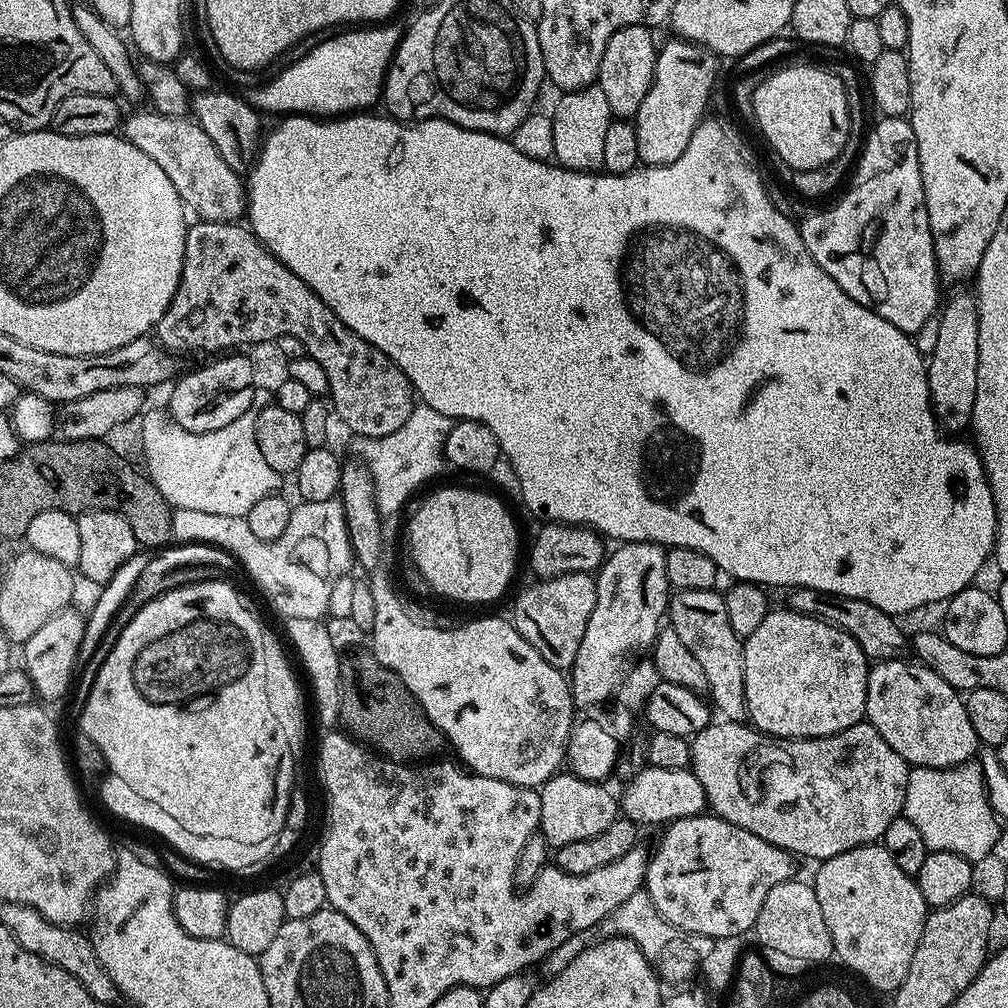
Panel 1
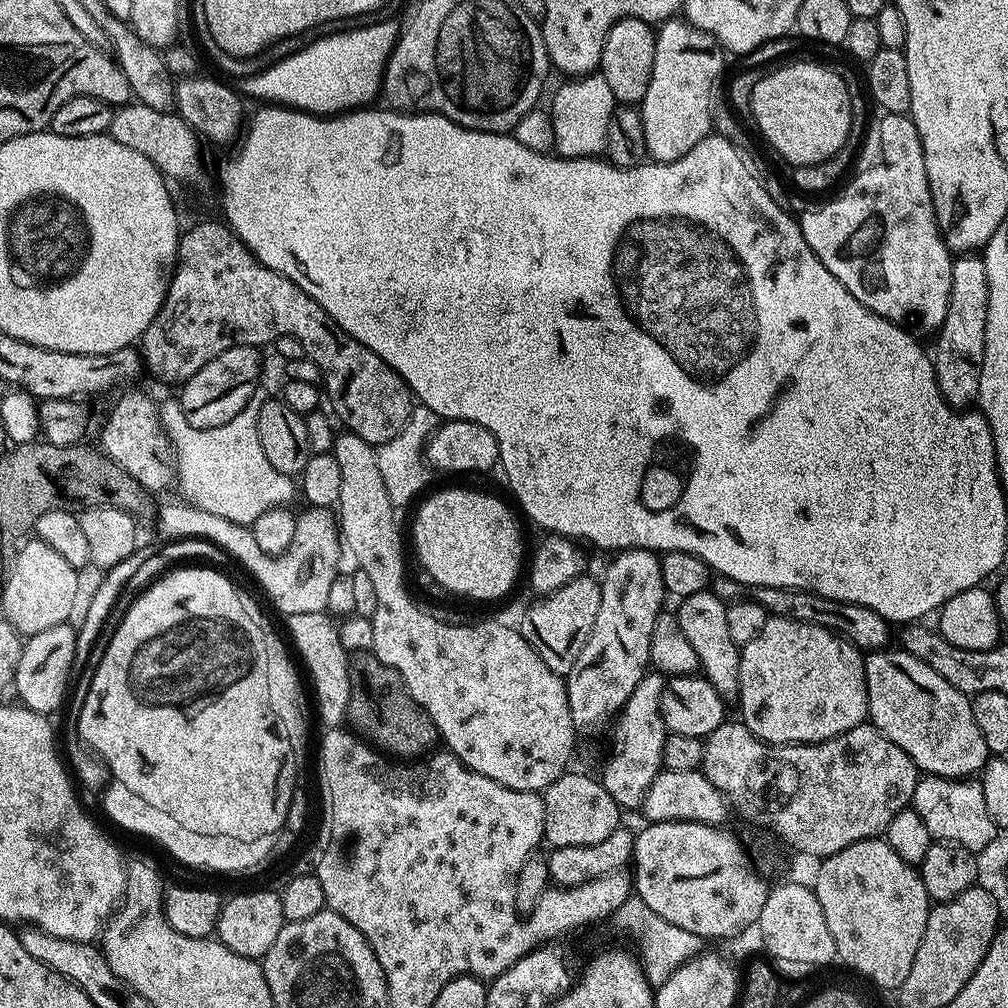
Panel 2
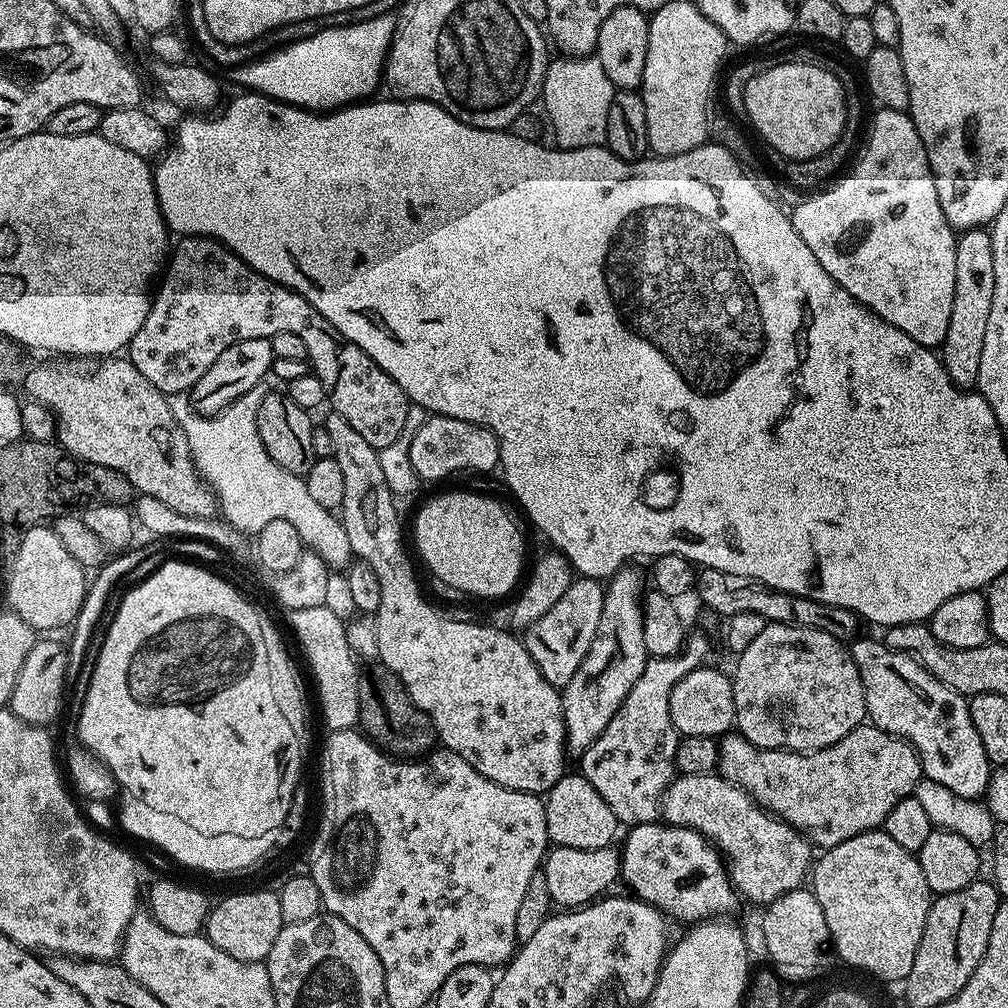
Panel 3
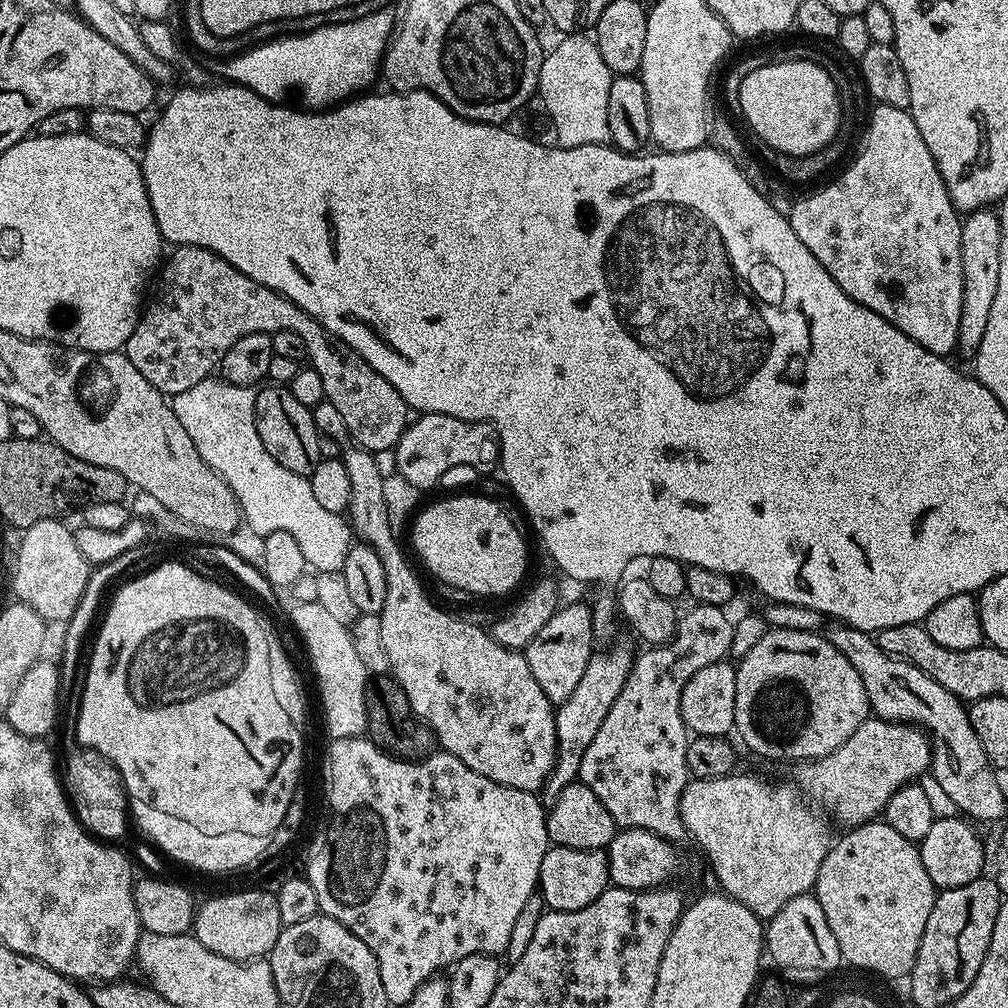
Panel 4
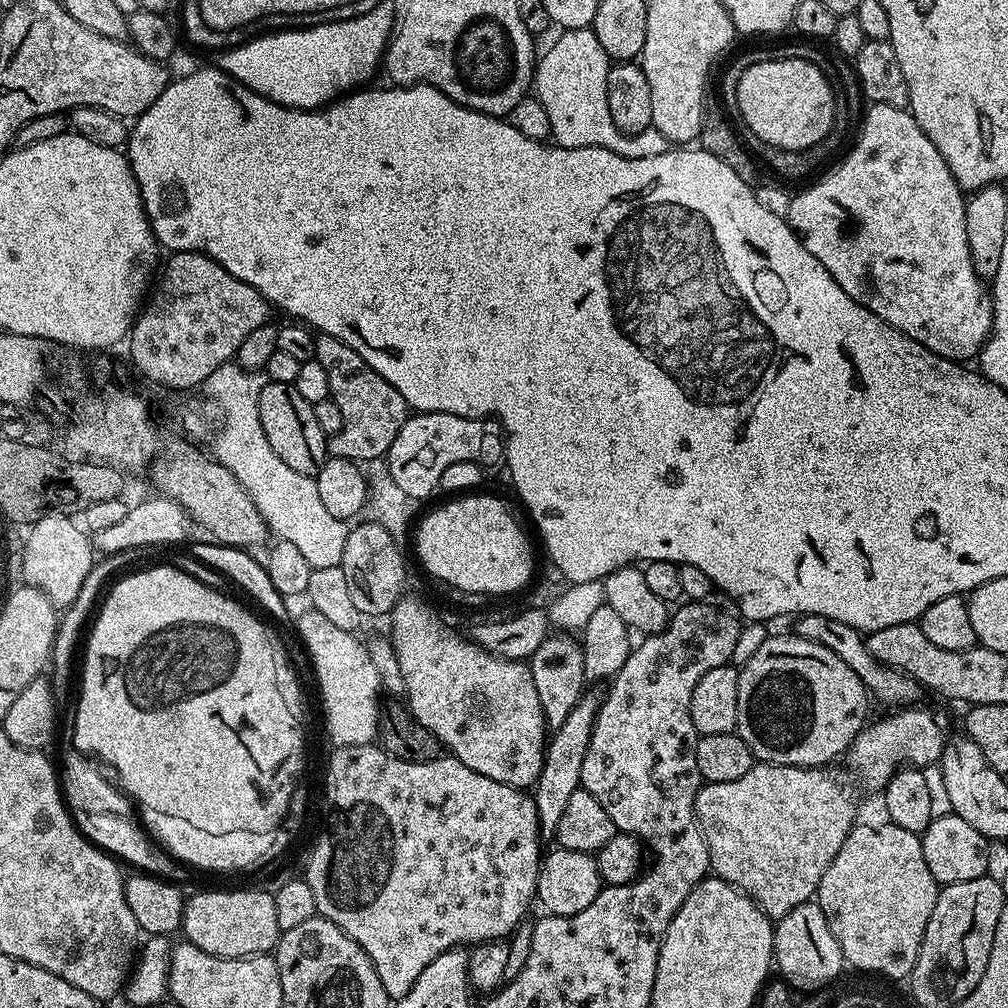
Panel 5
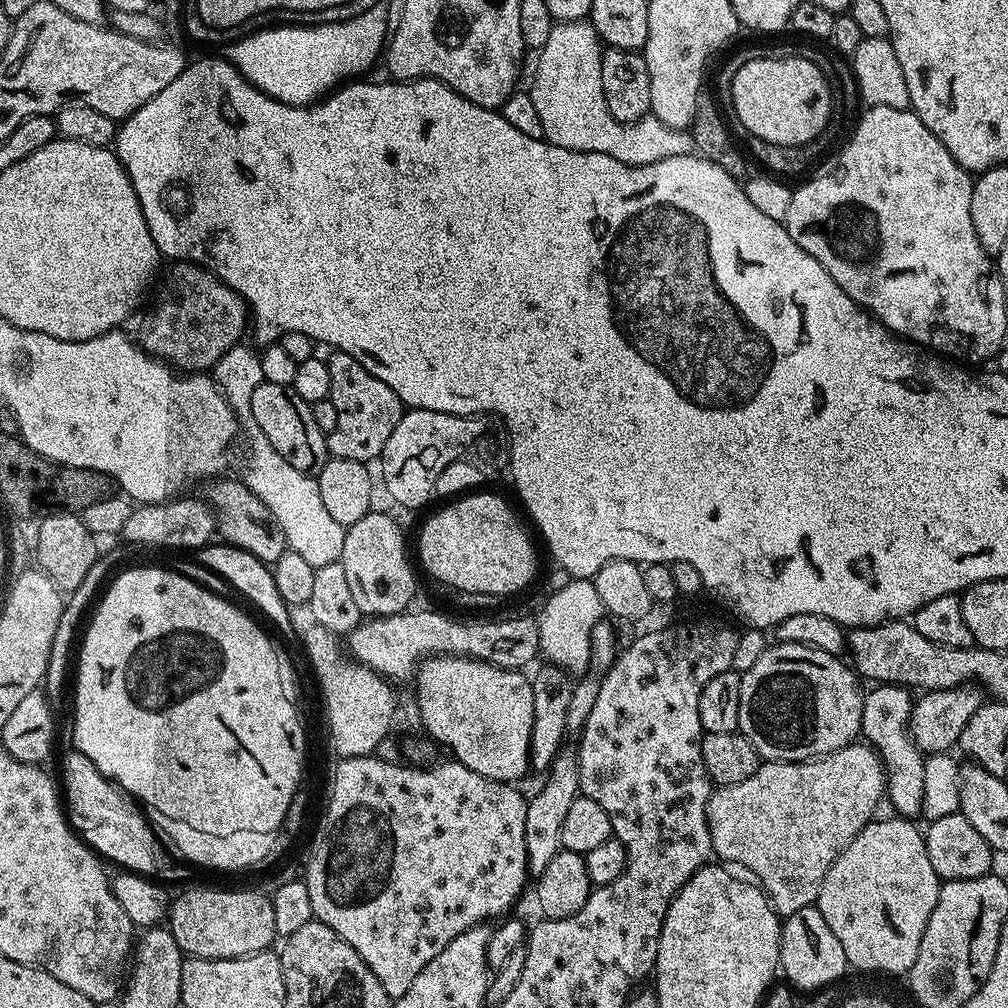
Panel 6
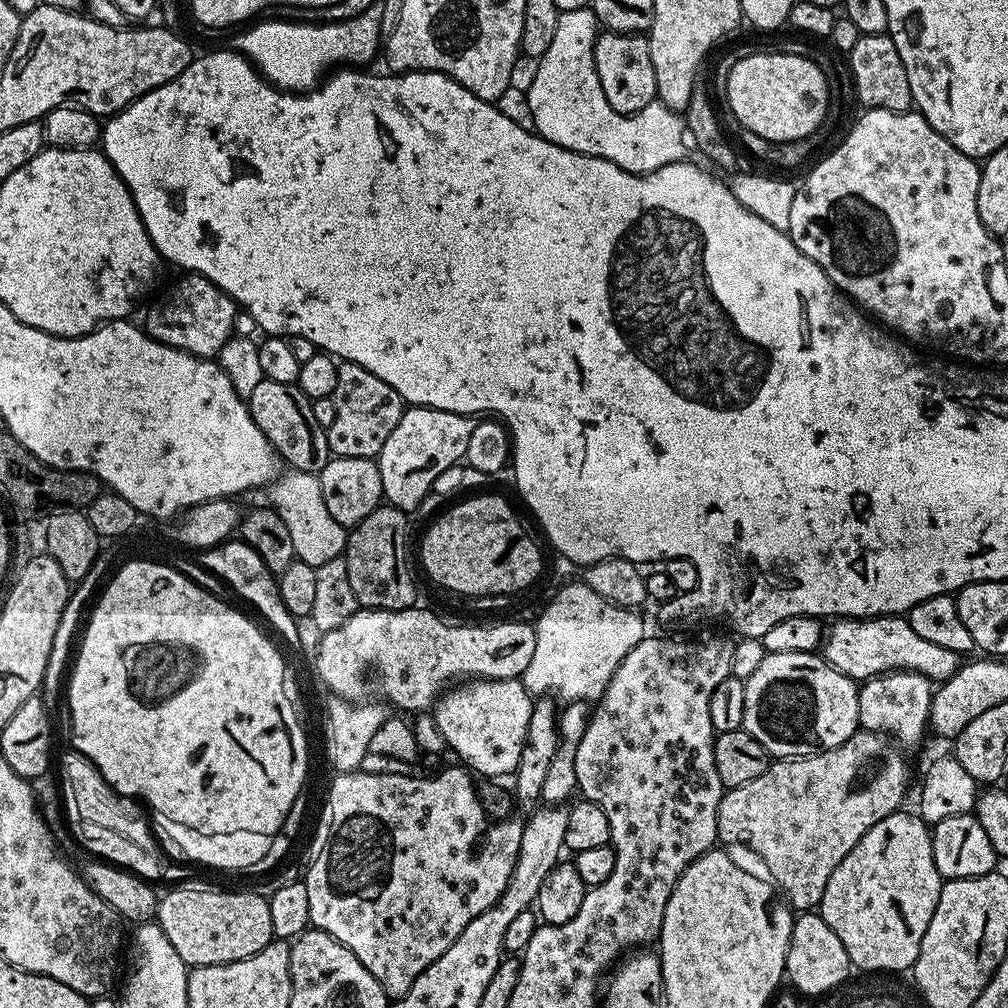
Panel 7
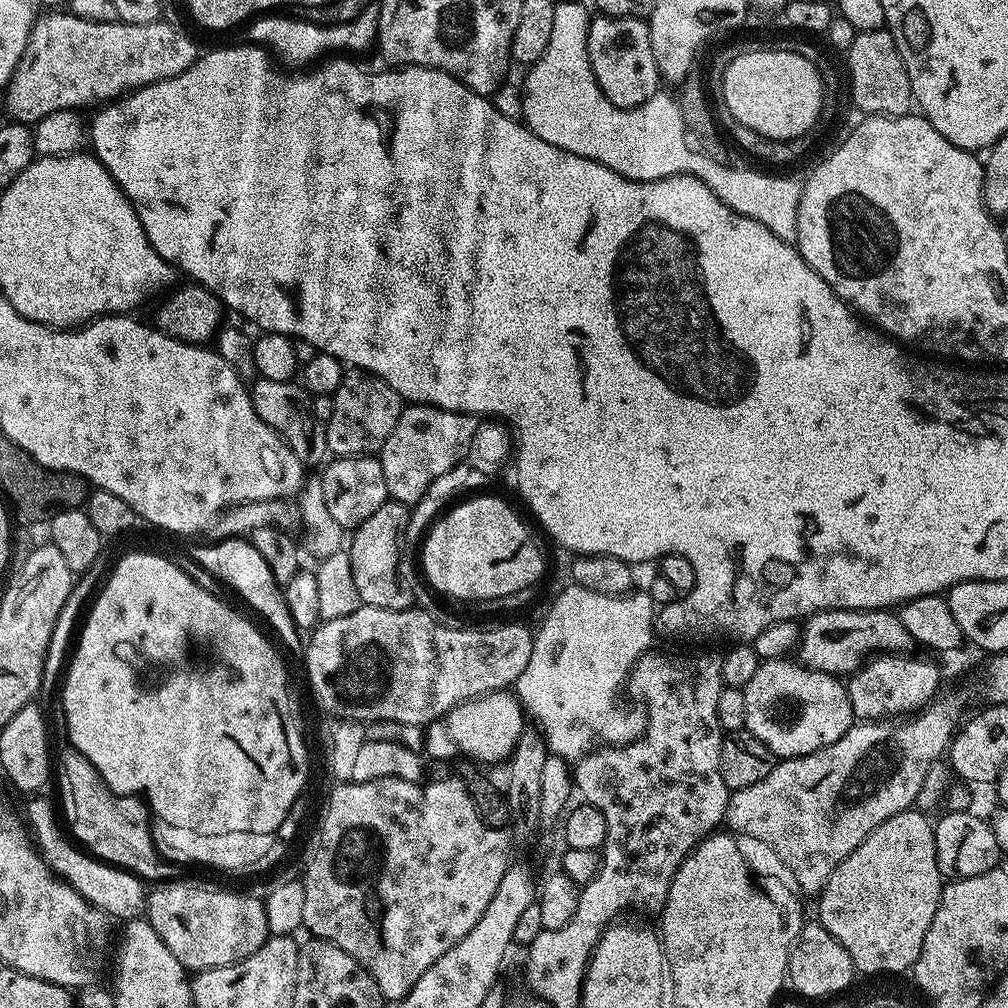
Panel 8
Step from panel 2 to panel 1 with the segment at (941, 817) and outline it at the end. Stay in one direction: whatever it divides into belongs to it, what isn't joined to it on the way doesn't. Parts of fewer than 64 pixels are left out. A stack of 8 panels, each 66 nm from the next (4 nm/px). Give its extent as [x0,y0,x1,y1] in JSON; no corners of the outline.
[903,762,1002,862]

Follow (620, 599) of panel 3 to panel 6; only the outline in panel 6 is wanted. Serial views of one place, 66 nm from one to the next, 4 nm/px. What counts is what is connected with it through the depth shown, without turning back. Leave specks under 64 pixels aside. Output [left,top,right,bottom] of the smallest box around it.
[525,746,581,878]

